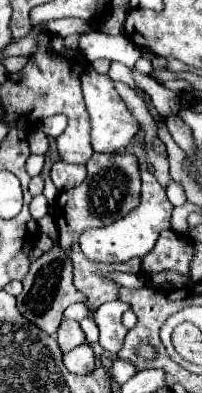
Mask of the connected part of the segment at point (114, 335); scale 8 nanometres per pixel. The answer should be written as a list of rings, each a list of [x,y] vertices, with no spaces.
[[[111,301],[111,303],[101,305],[95,313],[95,322],[100,331],[99,343],[104,350],[115,355],[121,349],[123,339],[127,335],[127,327],[121,323],[121,315],[127,309],[129,309],[127,303]]]

